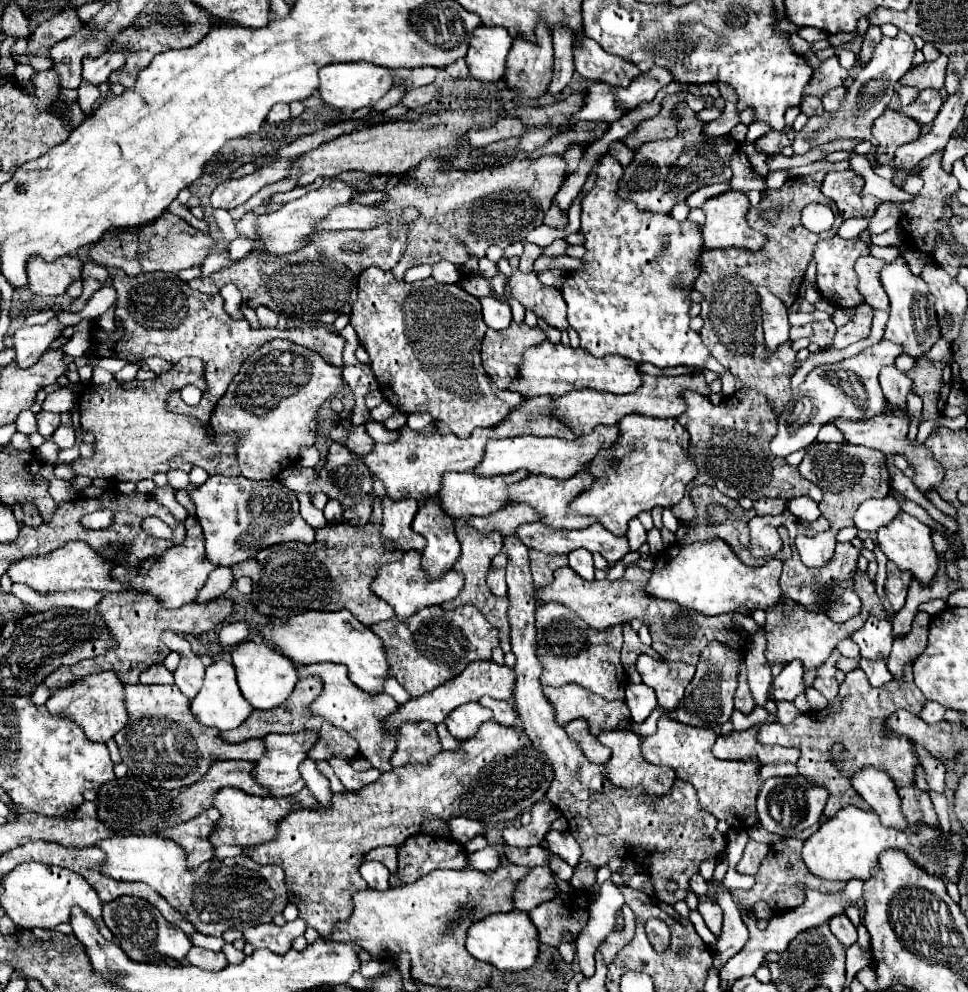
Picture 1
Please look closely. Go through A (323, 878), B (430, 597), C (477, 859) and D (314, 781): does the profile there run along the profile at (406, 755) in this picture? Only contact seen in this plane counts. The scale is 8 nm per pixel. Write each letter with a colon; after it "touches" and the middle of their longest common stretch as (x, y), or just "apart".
A: touches (418, 762)
B: apart
C: apart
D: apart

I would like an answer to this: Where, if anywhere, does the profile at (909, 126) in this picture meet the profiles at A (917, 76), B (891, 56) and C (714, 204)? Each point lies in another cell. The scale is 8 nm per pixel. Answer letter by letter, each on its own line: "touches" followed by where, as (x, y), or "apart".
A: apart
B: touches (876, 119)
C: apart

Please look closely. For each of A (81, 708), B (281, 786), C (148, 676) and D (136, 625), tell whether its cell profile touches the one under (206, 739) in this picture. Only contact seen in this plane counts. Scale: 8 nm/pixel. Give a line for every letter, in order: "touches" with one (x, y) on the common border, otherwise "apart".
A: touches (126, 709)
B: touches (264, 750)
C: touches (155, 684)
D: touches (131, 683)

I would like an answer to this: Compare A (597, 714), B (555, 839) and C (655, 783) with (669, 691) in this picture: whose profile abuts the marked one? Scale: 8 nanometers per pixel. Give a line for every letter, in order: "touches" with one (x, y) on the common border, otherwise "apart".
A: apart
B: apart
C: apart

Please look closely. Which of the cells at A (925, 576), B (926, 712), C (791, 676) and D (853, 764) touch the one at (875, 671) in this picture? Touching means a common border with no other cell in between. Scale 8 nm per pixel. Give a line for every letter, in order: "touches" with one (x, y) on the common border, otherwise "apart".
A: apart
B: apart
C: apart
D: touches (870, 682)

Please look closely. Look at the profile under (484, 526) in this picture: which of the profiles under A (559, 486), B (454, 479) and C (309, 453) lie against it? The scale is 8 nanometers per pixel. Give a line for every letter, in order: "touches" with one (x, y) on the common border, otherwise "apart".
A: touches (531, 506)
B: touches (489, 513)
C: apart

